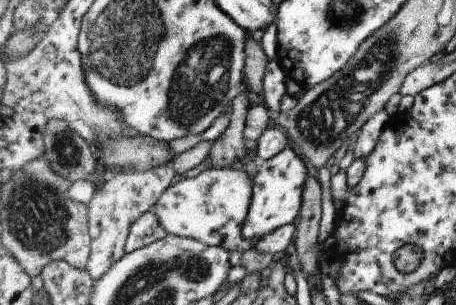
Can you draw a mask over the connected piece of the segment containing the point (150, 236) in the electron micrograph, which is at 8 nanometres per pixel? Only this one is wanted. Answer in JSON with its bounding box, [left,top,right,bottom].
[127,211,170,253]

